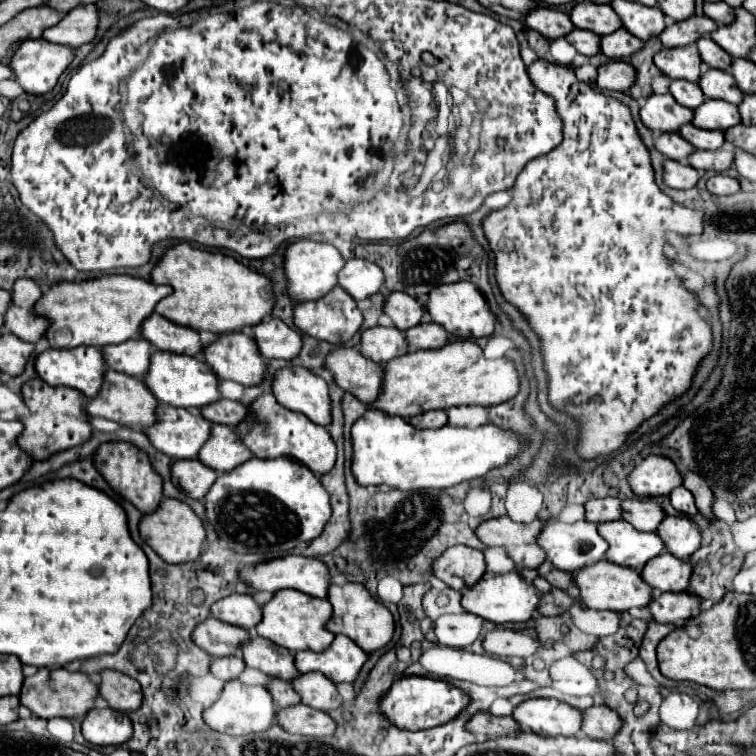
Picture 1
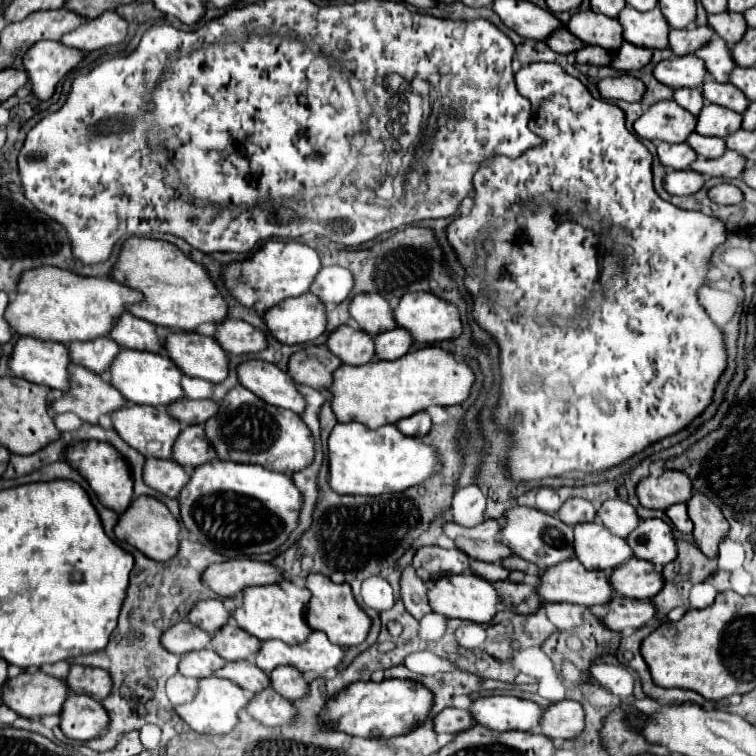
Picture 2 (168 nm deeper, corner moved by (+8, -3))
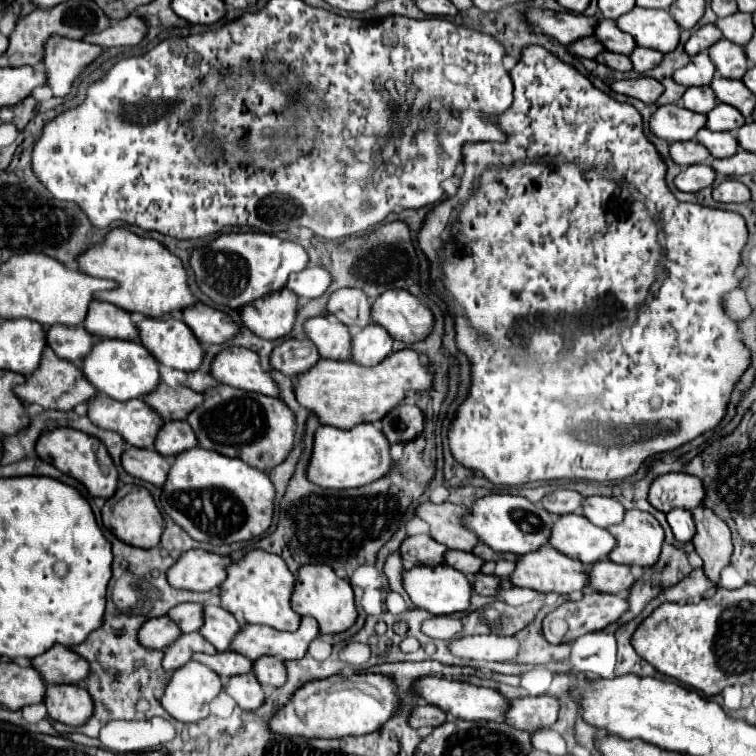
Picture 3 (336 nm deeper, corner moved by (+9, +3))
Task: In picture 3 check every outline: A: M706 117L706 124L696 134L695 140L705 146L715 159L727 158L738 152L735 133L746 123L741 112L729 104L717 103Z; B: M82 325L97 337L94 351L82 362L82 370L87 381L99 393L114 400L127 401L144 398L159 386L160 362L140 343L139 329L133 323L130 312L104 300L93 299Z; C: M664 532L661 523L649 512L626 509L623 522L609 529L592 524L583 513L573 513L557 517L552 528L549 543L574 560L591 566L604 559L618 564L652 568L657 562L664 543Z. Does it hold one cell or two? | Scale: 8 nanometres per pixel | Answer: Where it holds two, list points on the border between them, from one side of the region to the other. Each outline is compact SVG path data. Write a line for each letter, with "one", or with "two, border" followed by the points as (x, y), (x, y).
A: two, border (704, 128), (707, 127), (712, 131), (728, 131), (734, 134)
B: two, border (97, 339), (120, 338), (139, 341)
C: two, border (608, 529), (616, 541), (607, 556), (608, 558)

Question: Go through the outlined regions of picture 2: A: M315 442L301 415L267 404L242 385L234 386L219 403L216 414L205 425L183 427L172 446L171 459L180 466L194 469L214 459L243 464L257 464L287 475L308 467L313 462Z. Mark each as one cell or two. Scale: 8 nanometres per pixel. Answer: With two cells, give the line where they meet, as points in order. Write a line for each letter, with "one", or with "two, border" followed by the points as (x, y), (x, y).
A: two, border (203, 425), (202, 429), (206, 440), (218, 458)

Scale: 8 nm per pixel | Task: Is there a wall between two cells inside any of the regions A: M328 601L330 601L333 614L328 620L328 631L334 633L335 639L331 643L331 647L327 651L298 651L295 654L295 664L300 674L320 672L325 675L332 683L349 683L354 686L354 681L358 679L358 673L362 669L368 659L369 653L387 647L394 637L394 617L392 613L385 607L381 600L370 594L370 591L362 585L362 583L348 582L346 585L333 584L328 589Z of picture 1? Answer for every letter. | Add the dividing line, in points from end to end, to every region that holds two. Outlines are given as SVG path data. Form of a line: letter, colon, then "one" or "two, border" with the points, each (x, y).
A: two, border (335, 636), (339, 633), (345, 634), (366, 654)

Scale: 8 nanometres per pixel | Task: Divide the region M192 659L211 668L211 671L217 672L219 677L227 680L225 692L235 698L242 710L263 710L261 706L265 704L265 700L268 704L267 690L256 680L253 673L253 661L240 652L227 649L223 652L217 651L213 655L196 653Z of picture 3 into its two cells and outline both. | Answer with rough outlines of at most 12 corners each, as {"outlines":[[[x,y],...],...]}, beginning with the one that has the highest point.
{"outlines":[[[230,649],[192,659],[224,680],[253,673],[253,661]],[[255,673],[231,676],[225,692],[242,710],[263,710],[268,693]]]}

